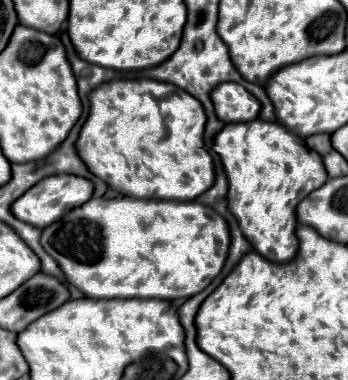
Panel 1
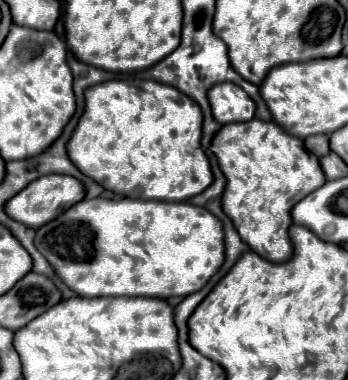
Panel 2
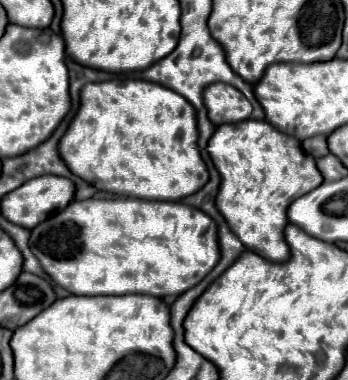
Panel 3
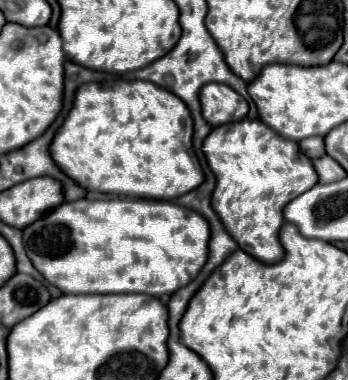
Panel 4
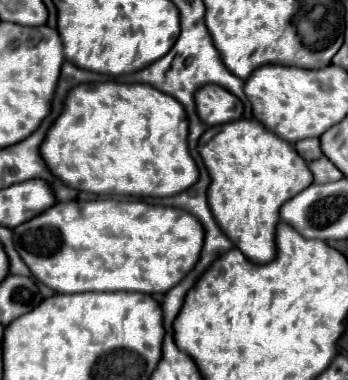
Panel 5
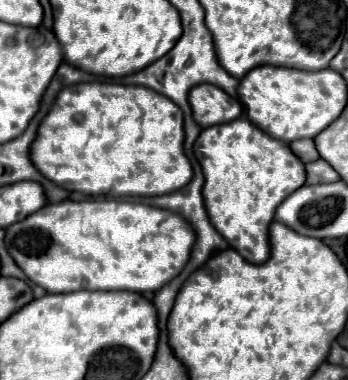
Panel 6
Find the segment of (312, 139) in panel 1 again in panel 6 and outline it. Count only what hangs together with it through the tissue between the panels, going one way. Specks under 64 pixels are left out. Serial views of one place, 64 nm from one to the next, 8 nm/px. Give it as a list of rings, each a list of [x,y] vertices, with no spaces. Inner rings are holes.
[[[294,140],[294,142],[290,142],[290,148],[302,162],[312,162],[312,160],[320,158],[314,140]]]

